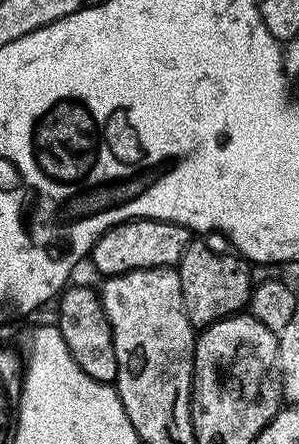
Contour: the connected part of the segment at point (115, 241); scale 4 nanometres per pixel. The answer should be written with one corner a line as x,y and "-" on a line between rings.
126,220
124,224
113,226
91,247
89,260
107,278
120,276
122,272
140,272
142,268
170,268
178,265
181,254
192,239
192,233
188,229
179,224
170,224
168,220

